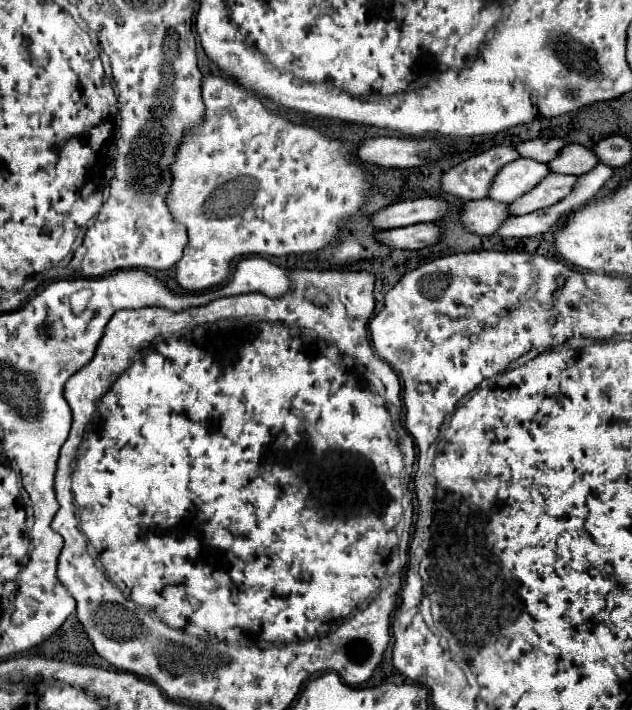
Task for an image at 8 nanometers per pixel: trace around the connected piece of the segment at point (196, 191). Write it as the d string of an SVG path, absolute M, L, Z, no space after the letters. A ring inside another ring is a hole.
M206 76L202 82L202 98L206 104L206 118L204 124L192 128L184 140L180 142L178 154L176 154L176 162L172 164L172 190L168 194L168 206L170 212L174 216L174 220L178 220L180 224L186 226L188 230L188 244L184 248L184 256L180 258L180 262L176 264L176 280L184 290L190 292L202 292L202 290L210 290L212 286L218 286L220 282L226 280L230 266L234 258L238 256L248 256L248 254L266 254L266 256L288 256L288 254L304 254L304 252L314 252L320 250L332 242L338 240L338 230L340 226L354 214L360 212L370 182L366 180L364 170L358 166L358 162L354 162L354 154L352 154L352 144L346 142L338 142L332 140L328 136L324 136L320 130L306 126L306 124L292 124L276 114L272 114L254 94L246 92L242 86L238 86L232 80L224 80L222 76Z

